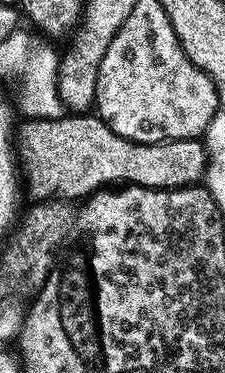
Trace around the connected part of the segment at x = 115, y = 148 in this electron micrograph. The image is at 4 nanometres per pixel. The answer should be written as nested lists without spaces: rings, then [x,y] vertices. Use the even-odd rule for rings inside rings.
[[[64,114],[20,123],[23,147],[17,150],[17,168],[32,201],[79,202],[108,186],[136,184],[142,188],[190,188],[204,179],[207,149],[202,139],[181,138],[152,144],[133,142],[113,134],[97,114]]]

